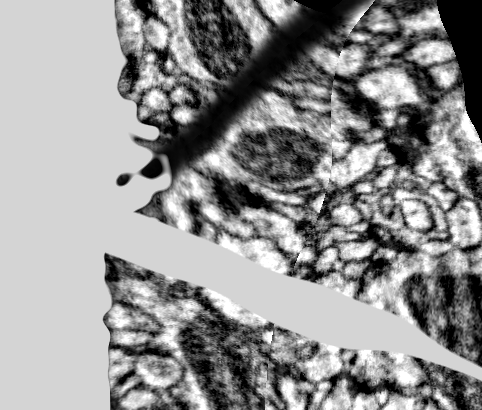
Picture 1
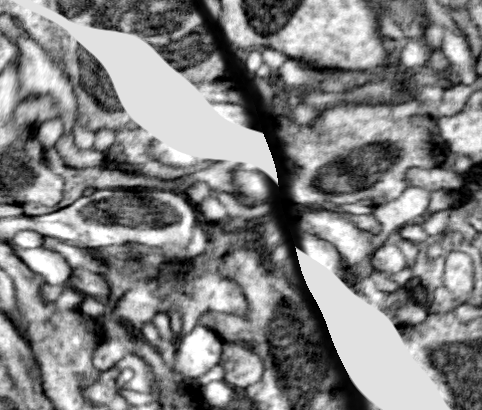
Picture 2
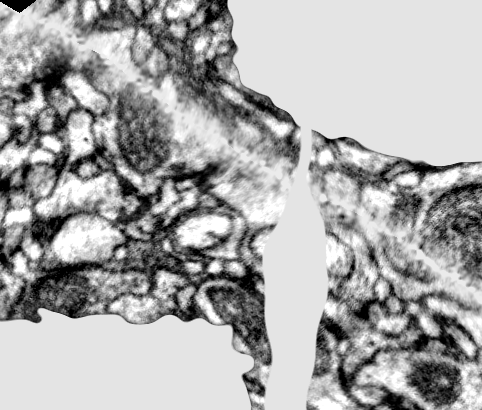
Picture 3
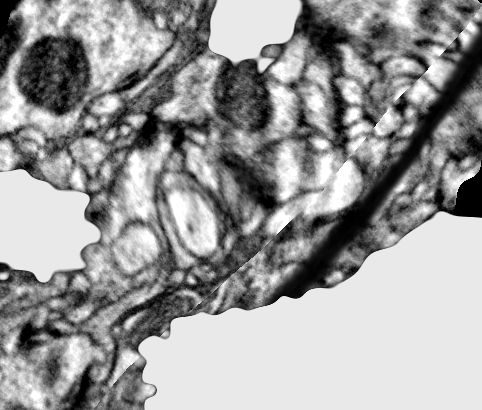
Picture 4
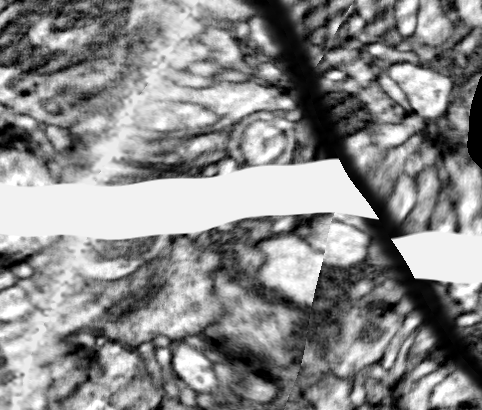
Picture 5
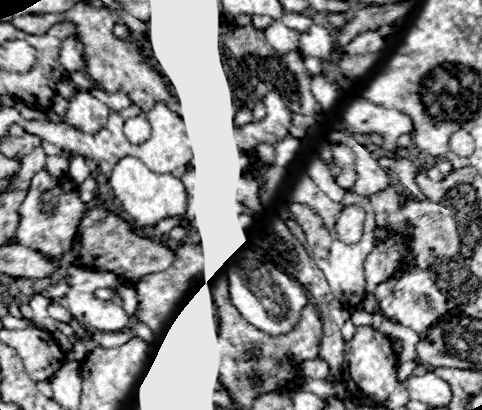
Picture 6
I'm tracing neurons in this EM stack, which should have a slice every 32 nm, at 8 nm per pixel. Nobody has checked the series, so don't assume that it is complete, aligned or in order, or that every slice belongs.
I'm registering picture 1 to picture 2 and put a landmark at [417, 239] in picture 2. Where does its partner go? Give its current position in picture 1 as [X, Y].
[370, 194]

